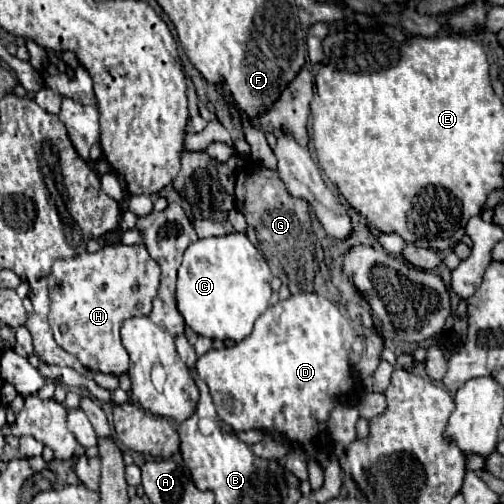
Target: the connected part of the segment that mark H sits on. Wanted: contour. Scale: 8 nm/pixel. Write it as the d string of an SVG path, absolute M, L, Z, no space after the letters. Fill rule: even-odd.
M109 244L93 254L83 252L69 260L55 260L47 276L51 296L49 324L55 342L91 372L115 376L127 372L129 354L121 344L119 328L127 318L151 312L151 300L159 290L159 272L159 264L143 244Z

